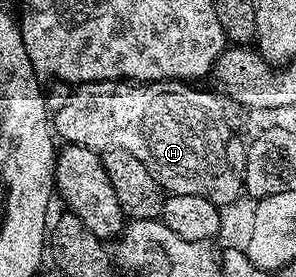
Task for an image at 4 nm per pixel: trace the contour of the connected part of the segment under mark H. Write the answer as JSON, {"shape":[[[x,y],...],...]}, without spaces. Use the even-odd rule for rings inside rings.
{"shape":[[[124,79],[120,81],[89,81],[86,85],[78,85],[73,89],[68,104],[52,114],[51,124],[56,136],[60,140],[62,137],[62,142],[70,145],[85,145],[89,149],[98,151],[108,151],[115,148],[131,151],[131,155],[135,155],[135,159],[139,159],[139,163],[143,163],[143,167],[147,167],[147,171],[151,171],[151,175],[155,175],[155,179],[166,194],[203,195],[207,199],[211,199],[211,203],[215,203],[219,207],[226,207],[225,205],[231,204],[237,196],[242,196],[245,183],[245,151],[247,145],[235,131],[231,131],[231,127],[227,127],[227,122],[223,119],[222,98],[216,92],[213,92],[214,94],[200,93],[199,90],[192,89],[193,87],[192,84],[184,81],[151,81],[148,83],[130,83]]]}

